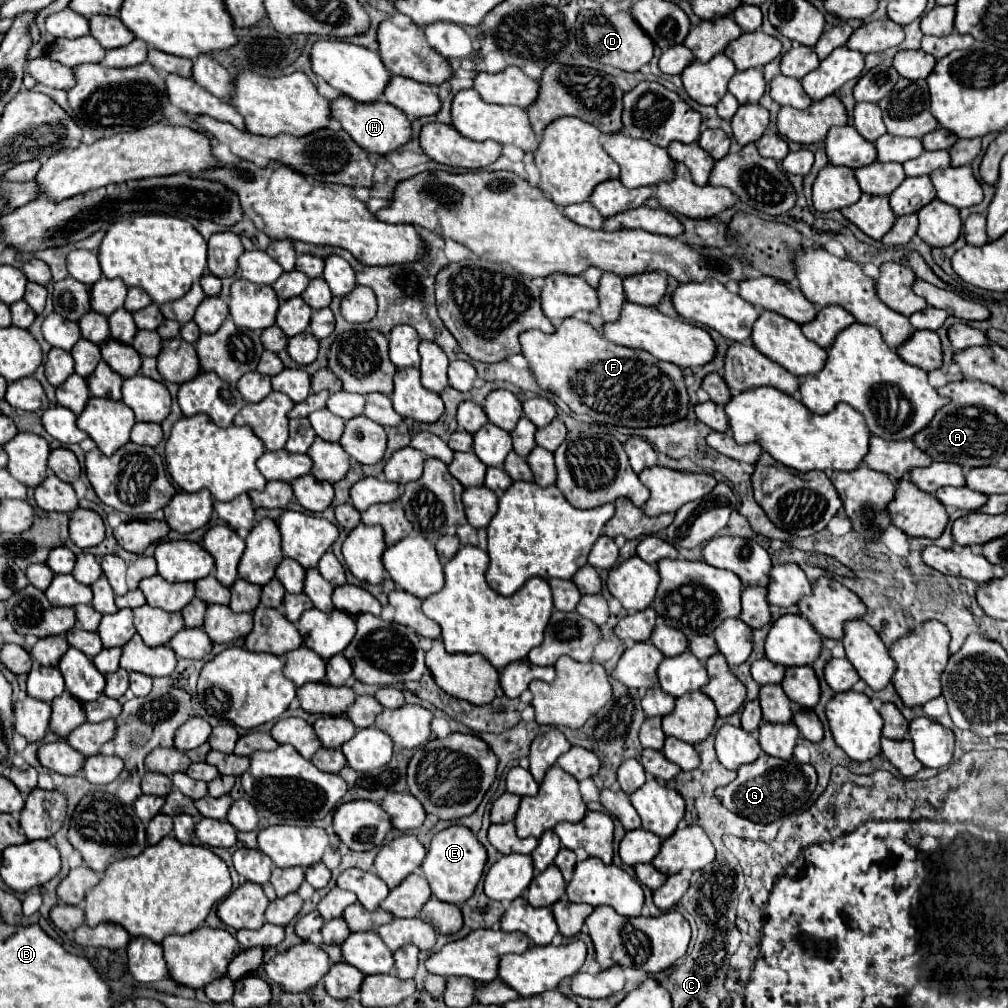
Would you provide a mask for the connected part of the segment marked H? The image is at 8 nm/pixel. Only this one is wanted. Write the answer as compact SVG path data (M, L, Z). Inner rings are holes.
M341 95L337 101L333 101L331 115L333 115L333 119L337 119L341 123L341 127L351 135L351 139L359 147L363 147L365 151L375 153L375 155L393 153L413 139L411 121L407 119L407 115L383 101L377 101L375 105L359 105L357 101L351 101L349 97Z

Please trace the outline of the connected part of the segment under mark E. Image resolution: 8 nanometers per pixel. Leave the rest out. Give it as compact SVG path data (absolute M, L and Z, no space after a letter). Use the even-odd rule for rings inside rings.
M451 825L433 837L421 869L425 873L425 879L431 885L433 897L437 897L439 901L461 905L475 891L475 887L483 875L485 863L487 863L487 851L479 843L479 839L467 827Z

